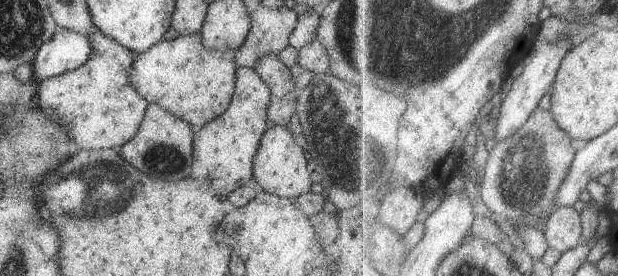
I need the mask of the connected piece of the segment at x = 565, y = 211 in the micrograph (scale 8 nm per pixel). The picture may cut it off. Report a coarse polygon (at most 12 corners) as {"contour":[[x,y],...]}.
{"contour":[[562,207],[545,227],[550,246],[565,254],[584,241],[582,213]]}

